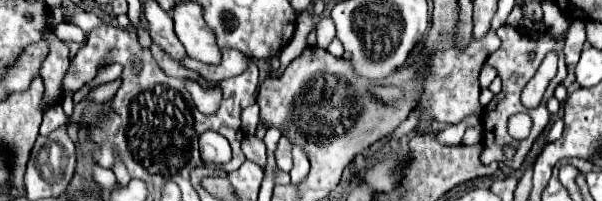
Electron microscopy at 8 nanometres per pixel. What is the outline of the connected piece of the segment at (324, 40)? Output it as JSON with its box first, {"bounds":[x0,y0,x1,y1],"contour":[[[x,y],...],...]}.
{"bounds":[317,17,335,49],"contour":[[[329,17],[321,19],[321,23],[317,25],[317,47],[323,47],[327,49],[327,45],[333,41],[335,37],[335,25]]]}

